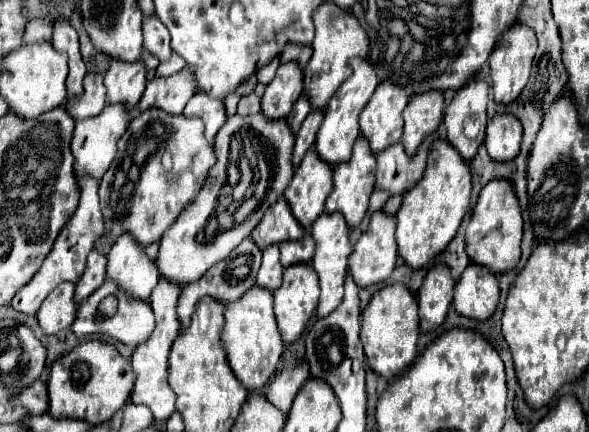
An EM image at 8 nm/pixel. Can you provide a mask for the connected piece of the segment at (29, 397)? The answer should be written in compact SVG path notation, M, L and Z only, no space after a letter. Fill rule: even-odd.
M38 379L38 383L22 391L16 401L28 409L28 415L42 415L48 411L48 385Z

